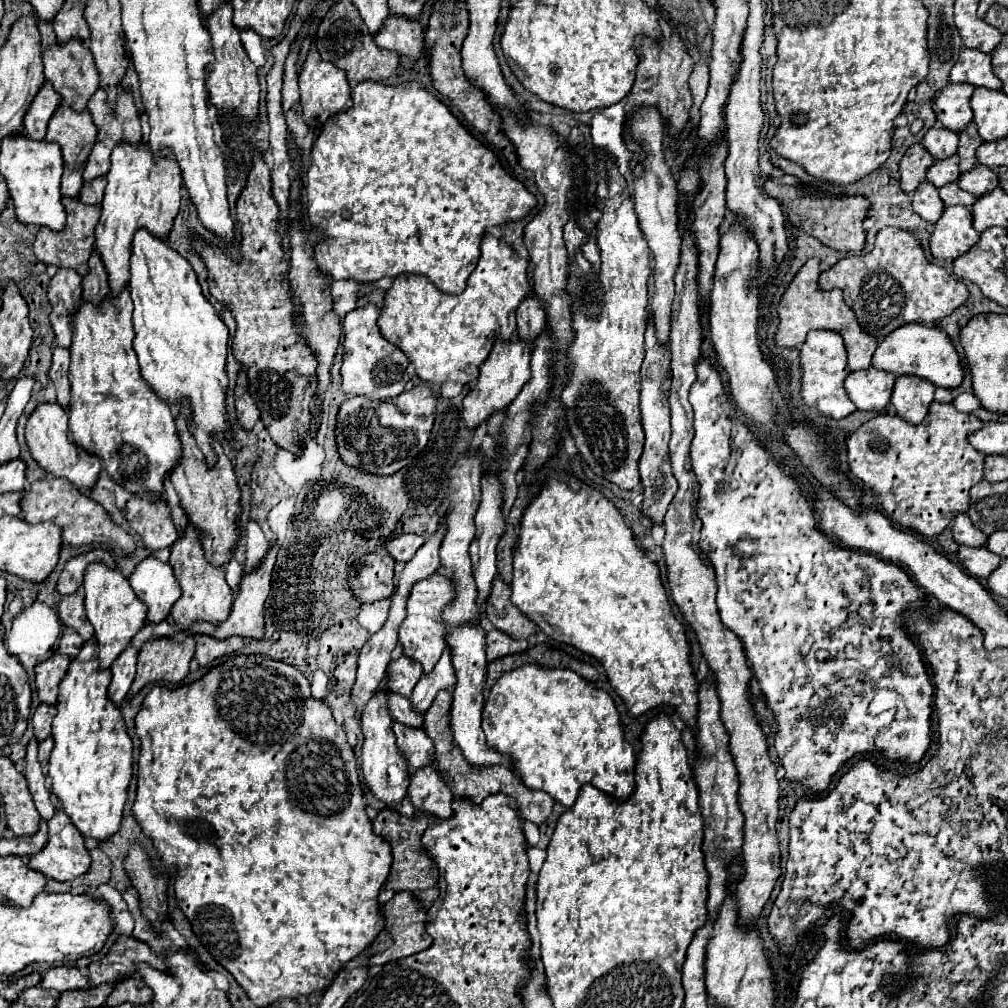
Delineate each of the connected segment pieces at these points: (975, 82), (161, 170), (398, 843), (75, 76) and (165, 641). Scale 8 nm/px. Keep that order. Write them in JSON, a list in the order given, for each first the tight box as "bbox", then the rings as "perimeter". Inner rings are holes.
[{"bbox":[951,46,1001,90],"perimeter":[[[967,46],[961,48],[959,60],[951,68],[951,82],[967,82],[971,86],[985,86],[991,90],[1001,88],[1001,80],[991,72],[991,56]]]},{"bbox":[79,140,181,296],"perimeter":[[[143,140],[139,144],[129,144],[129,142],[115,144],[107,180],[105,176],[99,176],[97,180],[83,184],[79,194],[79,200],[83,204],[101,204],[103,200],[101,220],[95,230],[97,236],[95,248],[99,250],[105,268],[109,272],[109,286],[113,296],[117,296],[129,282],[129,252],[131,252],[131,240],[135,230],[145,228],[153,236],[165,238],[179,210],[179,202],[181,202],[179,190],[181,190],[181,170],[173,164],[173,160],[157,160],[157,156],[149,152],[149,146]]]},{"bbox":[373,808,439,906],"perimeter":[[[383,808],[375,820],[373,820],[373,830],[377,834],[381,834],[393,850],[393,864],[391,864],[391,874],[385,882],[385,890],[393,890],[393,892],[401,892],[401,890],[409,890],[419,902],[425,902],[427,906],[439,896],[437,890],[437,882],[439,882],[439,870],[435,866],[435,862],[427,856],[427,852],[421,846],[421,834],[425,832],[425,828],[435,822],[435,818],[427,812],[415,812],[415,816],[419,818],[407,818],[401,812]]]},{"bbox":[43,38,99,110],"perimeter":[[[73,38],[65,44],[51,44],[43,50],[43,66],[45,66],[45,78],[53,84],[53,88],[61,94],[65,104],[73,106],[75,110],[83,110],[87,106],[87,100],[93,96],[93,92],[99,88],[99,76],[93,66],[93,56],[89,48],[83,48],[83,42]]]},{"bbox":[129,636,195,696],"perimeter":[[[187,636],[183,642],[173,638],[153,638],[139,650],[137,676],[133,680],[129,696],[137,694],[147,682],[181,682],[189,672],[189,662],[195,652],[195,636]]]}]

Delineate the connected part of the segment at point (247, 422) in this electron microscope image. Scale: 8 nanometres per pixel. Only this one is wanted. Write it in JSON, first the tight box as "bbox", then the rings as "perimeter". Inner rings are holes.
{"bbox":[235,370,259,432],"perimeter":[[[241,370],[237,378],[237,388],[235,388],[235,410],[237,410],[237,420],[239,426],[245,428],[247,432],[253,430],[255,422],[259,422],[259,408],[253,402],[253,398],[247,392],[247,376]]]}

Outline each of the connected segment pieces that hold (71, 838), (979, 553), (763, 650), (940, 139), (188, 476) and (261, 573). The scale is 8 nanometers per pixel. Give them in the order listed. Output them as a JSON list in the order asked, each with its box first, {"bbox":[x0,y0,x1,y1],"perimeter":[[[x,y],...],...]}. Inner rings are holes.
[{"bbox":[29,810,91,882],"perimeter":[[[57,810],[49,820],[49,840],[43,850],[29,856],[29,868],[59,882],[67,882],[85,874],[89,864],[91,858],[83,846],[83,836],[77,832],[69,816]]]},{"bbox":[957,546,1001,578],"perimeter":[[[959,546],[957,558],[959,558],[959,564],[971,576],[977,576],[977,578],[987,578],[1001,562],[1001,556],[989,552],[985,546],[977,546],[977,548]]]},{"bbox":[689,360,933,792],"perimeter":[[[699,360],[699,364],[697,364],[697,382],[693,384],[693,388],[689,392],[689,402],[695,410],[695,422],[693,422],[695,438],[691,442],[691,464],[693,464],[693,472],[697,476],[697,482],[699,482],[697,516],[703,522],[699,548],[709,556],[709,560],[715,568],[715,574],[717,574],[717,588],[719,588],[717,598],[719,598],[721,620],[729,630],[733,630],[743,640],[747,660],[751,664],[751,670],[755,672],[757,682],[759,682],[759,690],[763,692],[769,708],[775,712],[775,718],[779,722],[779,732],[773,738],[773,750],[779,758],[779,764],[785,768],[787,778],[803,780],[813,792],[821,792],[829,786],[831,776],[841,768],[841,764],[855,754],[879,750],[887,758],[893,758],[893,760],[903,760],[903,762],[911,762],[911,764],[919,762],[931,742],[931,694],[933,694],[933,688],[931,688],[931,682],[925,680],[927,674],[925,674],[925,666],[921,662],[919,650],[909,640],[903,626],[897,624],[897,618],[901,616],[901,612],[905,608],[921,606],[923,594],[911,584],[909,576],[899,566],[887,564],[885,560],[877,558],[875,554],[861,554],[857,550],[843,548],[843,546],[835,544],[833,540],[829,540],[819,530],[819,526],[815,522],[813,508],[805,500],[799,484],[783,474],[783,470],[779,468],[779,462],[759,444],[757,438],[753,438],[749,428],[741,420],[731,418],[731,406],[725,396],[721,378],[719,378],[717,370],[713,370],[713,366],[707,360]],[[831,640],[837,642],[837,646],[833,646]],[[863,666],[871,668],[873,672],[867,674]]]},{"bbox":[921,124,957,160],"perimeter":[[[935,124],[933,128],[927,130],[921,142],[937,160],[947,158],[957,152],[957,134],[941,124]]]},{"bbox":[171,408,241,566],"perimeter":[[[181,408],[177,416],[177,432],[179,432],[183,456],[171,472],[171,482],[181,498],[181,506],[185,514],[189,516],[191,524],[201,530],[207,560],[213,566],[221,566],[227,550],[231,550],[237,544],[237,518],[241,512],[241,506],[239,506],[241,492],[233,474],[233,464],[227,458],[221,444],[217,444],[217,464],[213,468],[205,464],[205,454],[197,448],[193,434],[189,432],[189,408]]]},{"bbox":[187,544,279,638],"perimeter":[[[273,544],[267,550],[263,562],[257,568],[243,574],[243,578],[239,582],[239,588],[235,592],[233,608],[231,608],[227,620],[223,620],[221,624],[211,624],[211,622],[199,620],[195,624],[195,628],[187,630],[187,634],[209,634],[209,636],[215,636],[215,638],[227,638],[227,636],[239,634],[239,636],[245,636],[245,638],[263,638],[263,604],[265,604],[265,600],[269,596],[269,590],[271,590],[271,570],[275,566],[277,550],[279,550],[279,546]]]}]

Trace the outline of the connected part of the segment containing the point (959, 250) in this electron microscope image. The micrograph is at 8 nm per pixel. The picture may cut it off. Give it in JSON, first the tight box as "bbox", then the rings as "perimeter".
{"bbox":[929,206,979,260],"perimeter":[[[945,206],[943,216],[933,224],[929,238],[931,254],[941,260],[955,260],[965,254],[979,238],[971,222],[971,212],[965,206]]]}

